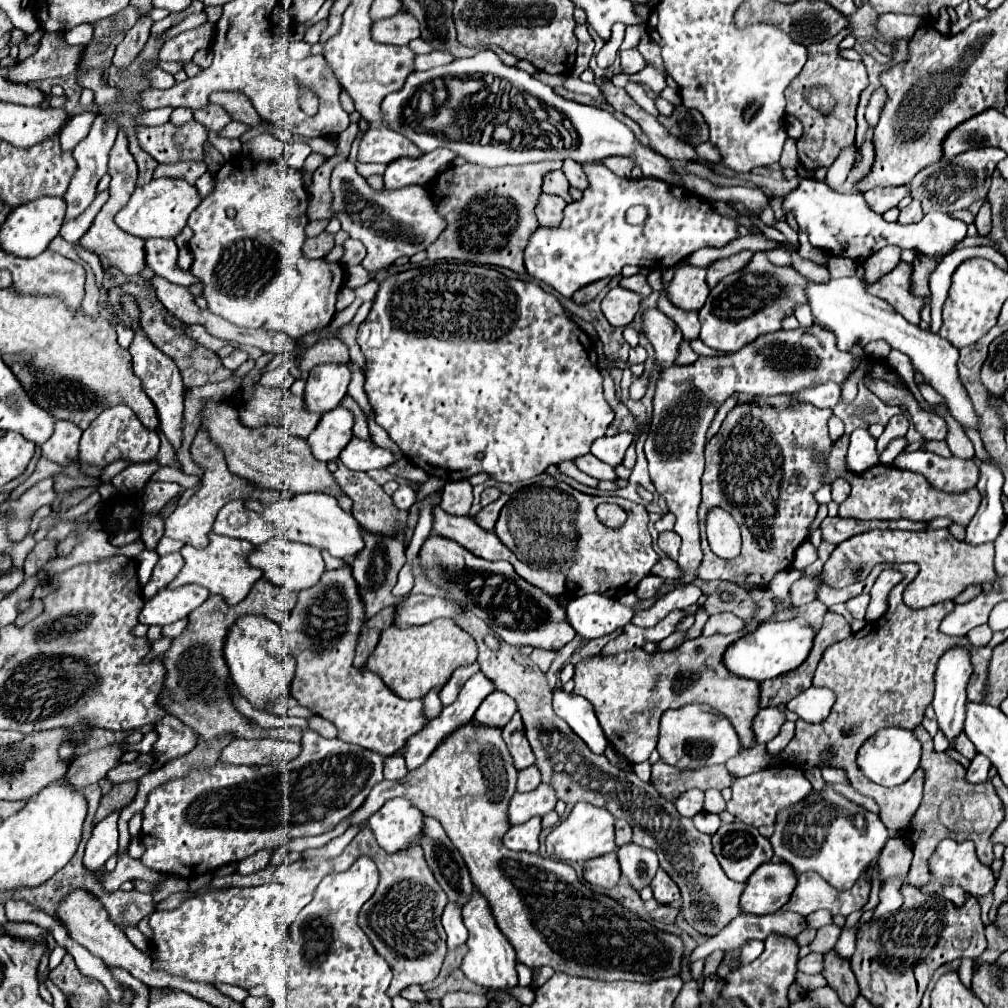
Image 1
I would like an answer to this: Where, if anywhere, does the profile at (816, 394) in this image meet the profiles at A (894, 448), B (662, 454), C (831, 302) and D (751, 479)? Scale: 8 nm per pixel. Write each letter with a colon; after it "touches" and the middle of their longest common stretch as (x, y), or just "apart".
A: apart
B: touches (817, 385)
C: apart
D: touches (810, 403)

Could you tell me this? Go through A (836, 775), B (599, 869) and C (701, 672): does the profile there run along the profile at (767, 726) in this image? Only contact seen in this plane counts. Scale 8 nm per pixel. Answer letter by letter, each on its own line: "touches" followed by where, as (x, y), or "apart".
A: apart
B: apart
C: touches (751, 725)

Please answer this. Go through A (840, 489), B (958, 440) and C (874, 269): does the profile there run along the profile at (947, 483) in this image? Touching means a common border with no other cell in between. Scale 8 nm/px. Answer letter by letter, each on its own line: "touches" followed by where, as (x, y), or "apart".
A: apart
B: touches (962, 457)
C: apart

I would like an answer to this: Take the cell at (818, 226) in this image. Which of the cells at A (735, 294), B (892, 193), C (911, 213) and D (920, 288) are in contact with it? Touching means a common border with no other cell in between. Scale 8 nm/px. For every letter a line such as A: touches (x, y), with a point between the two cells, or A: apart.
A: apart
B: touches (870, 205)
C: touches (910, 223)
D: touches (928, 257)

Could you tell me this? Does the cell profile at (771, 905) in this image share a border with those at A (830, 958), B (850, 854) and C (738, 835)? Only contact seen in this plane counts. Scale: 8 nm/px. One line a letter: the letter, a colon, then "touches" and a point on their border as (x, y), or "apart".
A: apart
B: touches (789, 864)
C: touches (756, 869)

